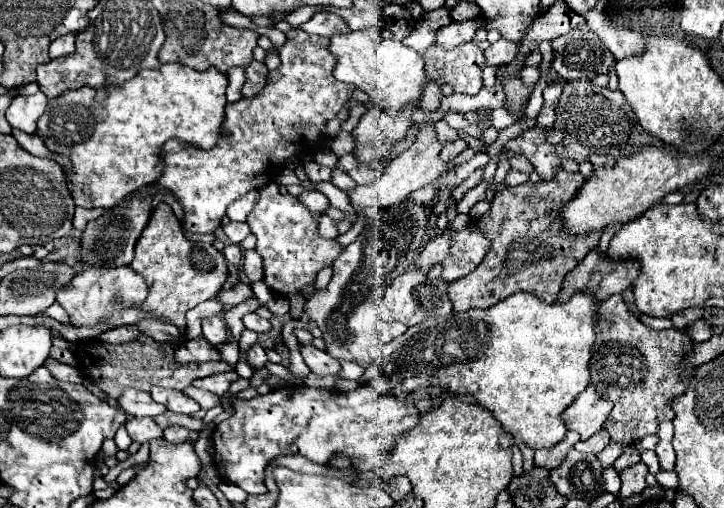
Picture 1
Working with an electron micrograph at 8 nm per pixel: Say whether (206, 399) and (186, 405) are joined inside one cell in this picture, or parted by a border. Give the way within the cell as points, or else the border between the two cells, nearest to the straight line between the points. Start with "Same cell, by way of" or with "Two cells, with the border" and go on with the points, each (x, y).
Two cells, with the border (183, 392), (185, 395), (195, 398), (201, 406), (197, 416)

